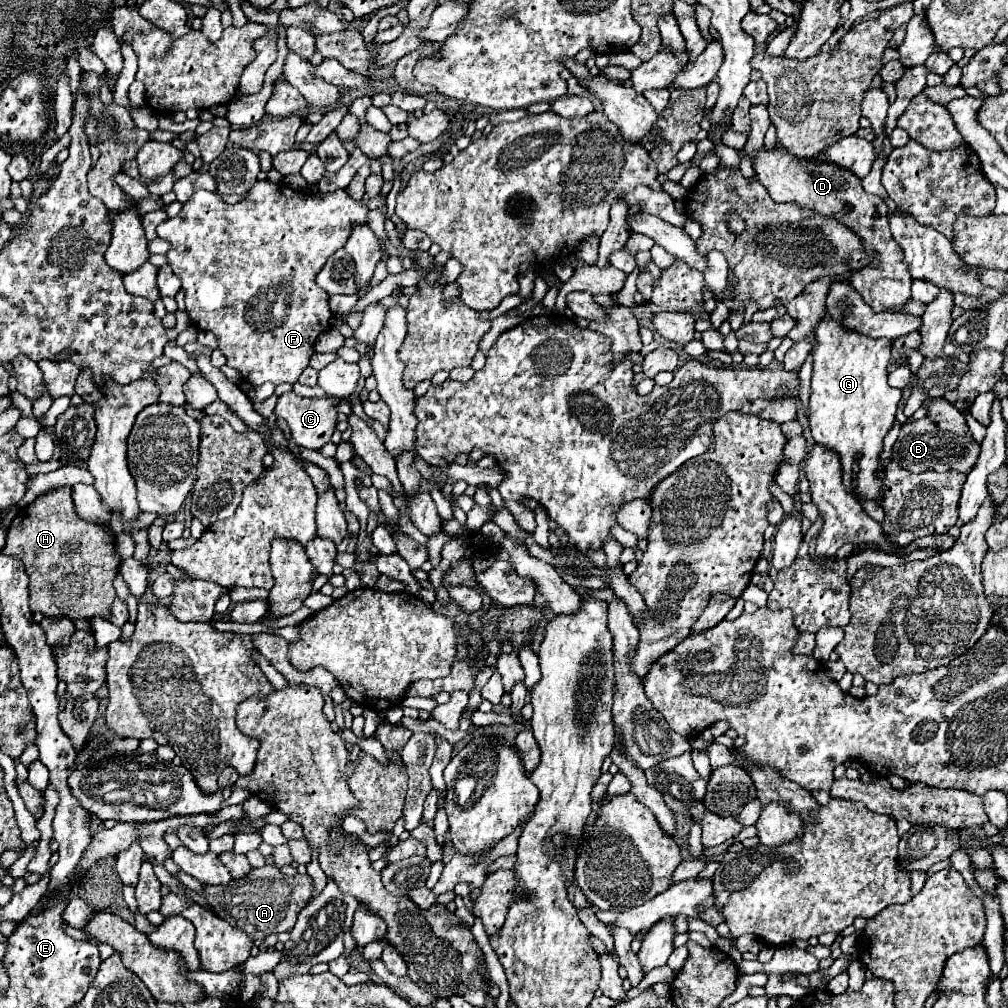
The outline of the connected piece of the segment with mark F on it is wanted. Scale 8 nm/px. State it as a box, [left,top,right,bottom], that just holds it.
[156,180,368,386]

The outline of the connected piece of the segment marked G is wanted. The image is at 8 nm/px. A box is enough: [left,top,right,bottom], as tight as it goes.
[810,318,902,504]

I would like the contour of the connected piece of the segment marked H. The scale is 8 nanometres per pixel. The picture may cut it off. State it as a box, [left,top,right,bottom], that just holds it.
[2,488,120,620]

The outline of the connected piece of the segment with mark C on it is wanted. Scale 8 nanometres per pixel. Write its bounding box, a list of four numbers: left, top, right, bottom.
[274,392,336,450]

